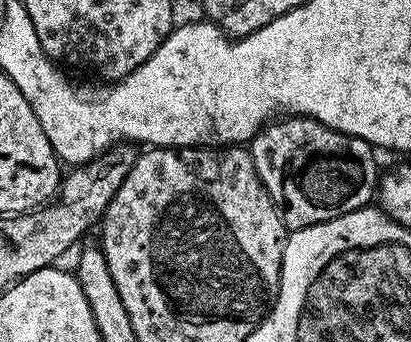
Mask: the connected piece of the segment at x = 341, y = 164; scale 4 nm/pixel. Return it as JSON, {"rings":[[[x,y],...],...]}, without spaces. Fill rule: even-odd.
{"rings":[[[285,116],[280,120],[270,121],[257,131],[251,143],[251,153],[255,160],[257,175],[273,197],[286,231],[302,230],[327,220],[335,220],[347,212],[355,212],[374,201],[379,185],[379,169],[375,147],[350,134],[344,134],[331,127],[316,122],[314,118]]]}

